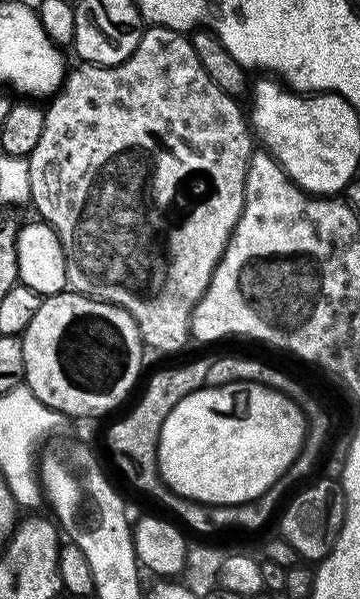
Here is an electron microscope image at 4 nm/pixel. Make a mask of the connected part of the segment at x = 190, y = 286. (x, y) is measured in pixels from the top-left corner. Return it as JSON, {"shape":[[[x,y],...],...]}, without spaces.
{"shape":[[[149,26],[142,33],[135,52],[131,52],[131,56],[127,60],[123,60],[123,64],[115,64],[114,66],[90,66],[88,64],[77,64],[77,67],[70,69],[66,73],[64,82],[61,83],[60,90],[52,95],[51,101],[44,107],[45,119],[43,120],[43,136],[39,136],[39,144],[35,144],[33,151],[28,154],[30,168],[30,196],[31,206],[38,210],[40,221],[48,224],[59,236],[61,247],[65,253],[65,281],[68,289],[75,294],[82,294],[88,298],[94,298],[100,302],[110,302],[119,308],[123,308],[135,320],[135,324],[141,333],[141,341],[146,347],[149,346],[153,350],[162,350],[165,354],[173,354],[176,350],[181,350],[185,346],[185,341],[190,341],[191,331],[189,329],[189,321],[193,315],[194,308],[199,304],[199,300],[203,296],[203,292],[207,292],[211,276],[215,272],[215,268],[219,264],[219,260],[223,256],[223,252],[229,243],[229,237],[233,235],[235,224],[239,220],[239,216],[243,212],[243,204],[245,203],[245,180],[246,168],[253,154],[251,148],[252,137],[249,135],[247,120],[243,118],[238,102],[232,95],[229,95],[221,88],[219,84],[215,84],[215,80],[211,80],[211,76],[207,76],[207,72],[203,72],[203,64],[199,64],[199,56],[195,56],[195,48],[192,41],[182,31],[172,30],[166,26]]]}

